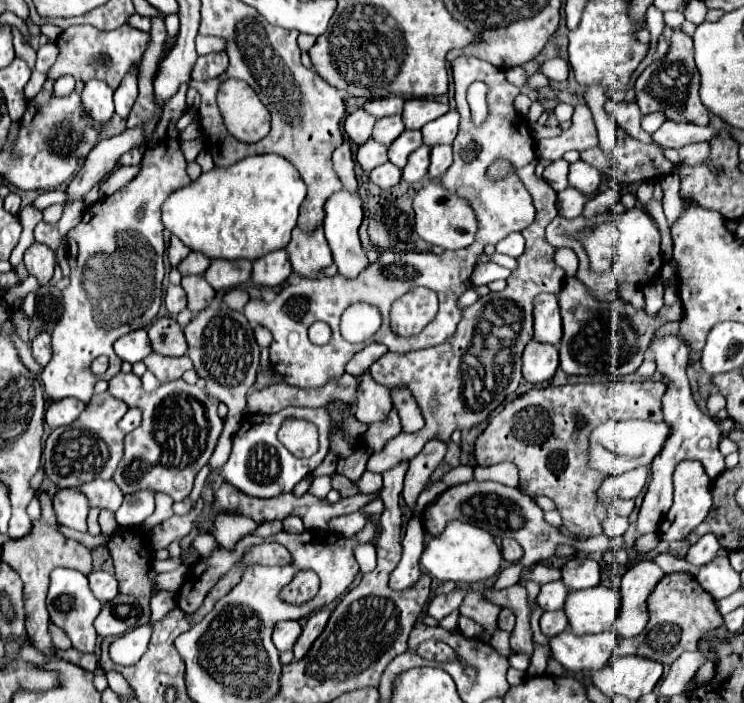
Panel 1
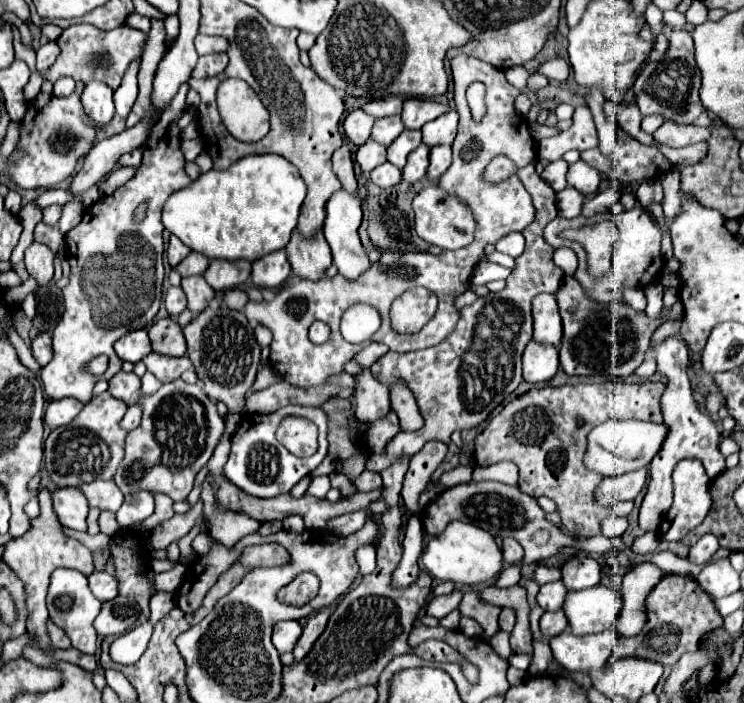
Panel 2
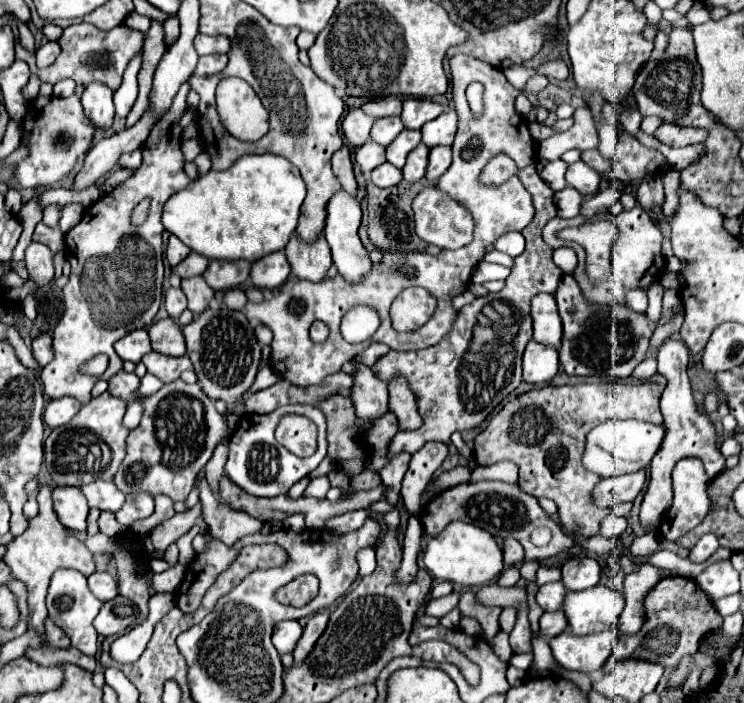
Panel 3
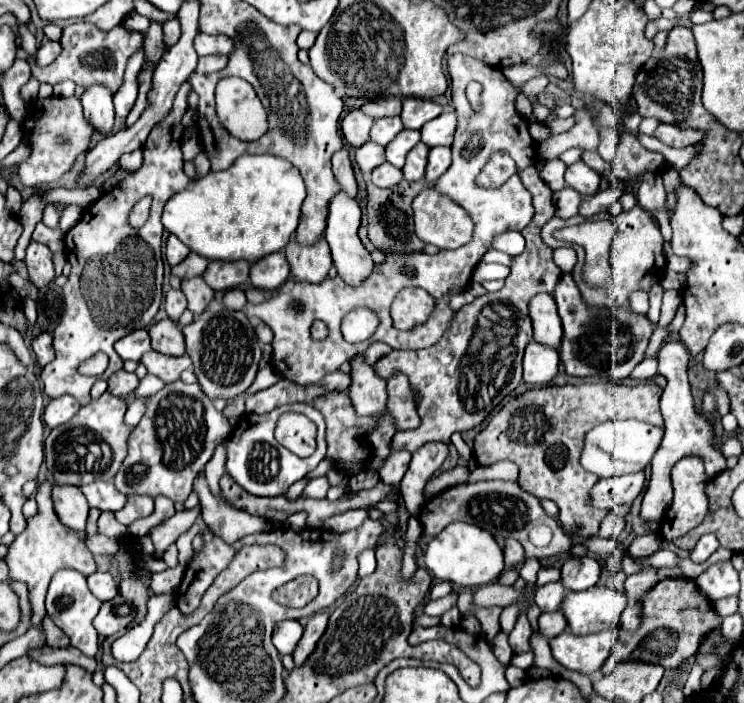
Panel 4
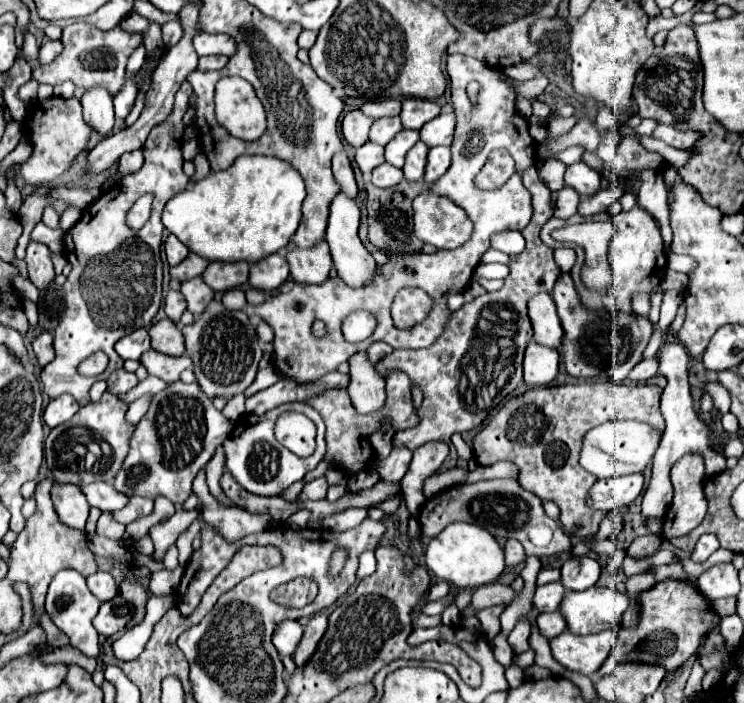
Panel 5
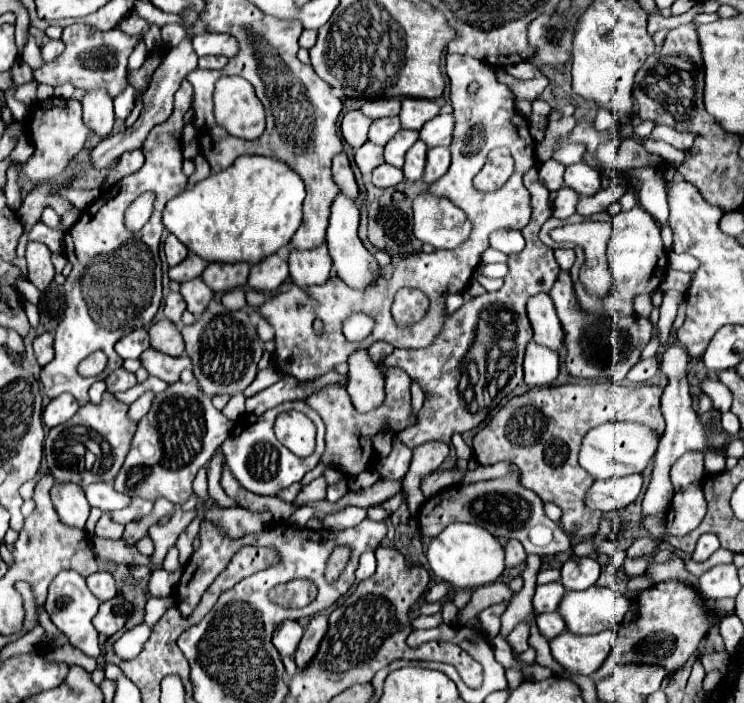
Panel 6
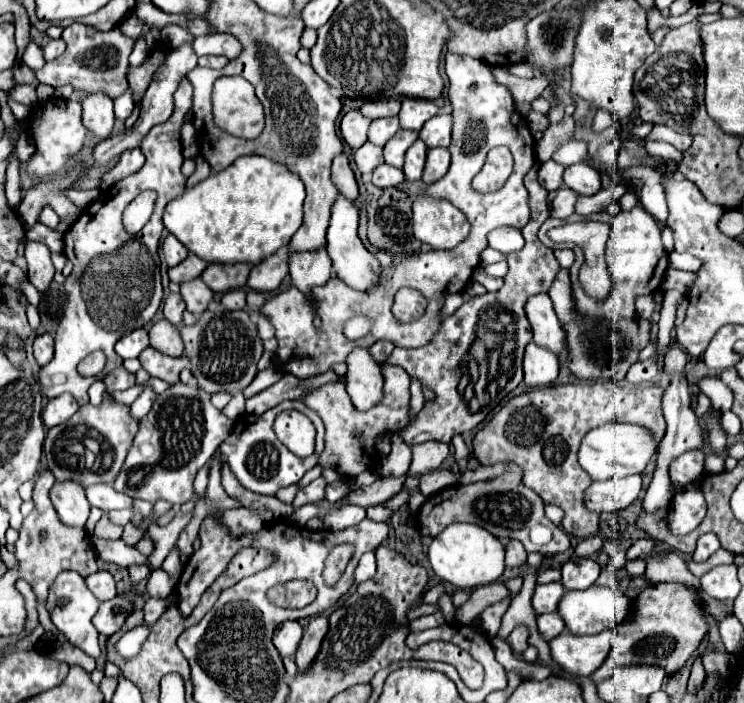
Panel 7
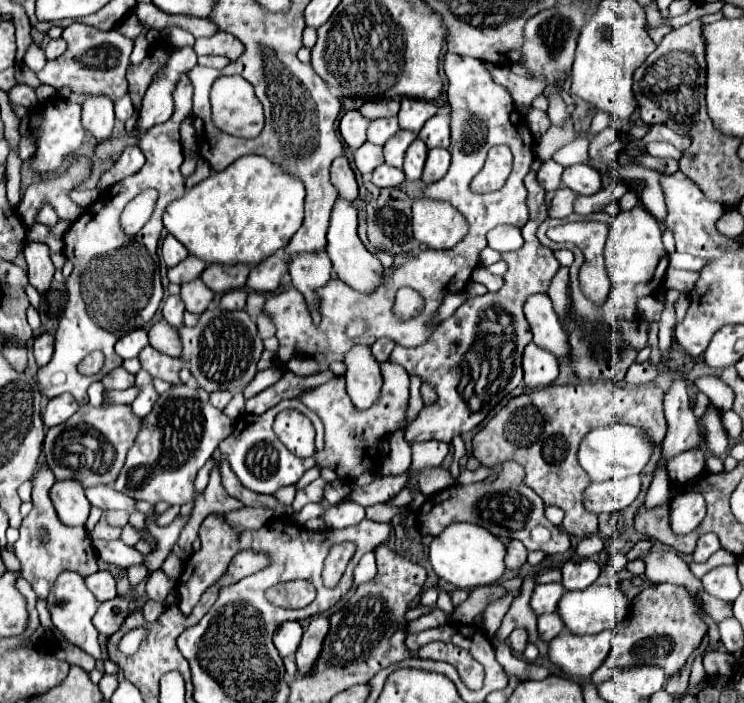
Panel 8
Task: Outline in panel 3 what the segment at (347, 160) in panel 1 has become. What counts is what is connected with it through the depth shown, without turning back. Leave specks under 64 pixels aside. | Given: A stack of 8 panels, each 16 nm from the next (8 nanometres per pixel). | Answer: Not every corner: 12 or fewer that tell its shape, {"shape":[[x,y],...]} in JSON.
{"shape":[[342,146],[332,156],[332,170],[350,196],[356,178],[350,152]]}

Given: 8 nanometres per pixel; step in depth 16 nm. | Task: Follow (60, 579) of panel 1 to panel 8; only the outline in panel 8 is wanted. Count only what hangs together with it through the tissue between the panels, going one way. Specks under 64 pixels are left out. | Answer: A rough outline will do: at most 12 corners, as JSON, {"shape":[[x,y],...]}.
{"shape":[[76,572],[48,594],[52,624],[96,660],[98,600]]}

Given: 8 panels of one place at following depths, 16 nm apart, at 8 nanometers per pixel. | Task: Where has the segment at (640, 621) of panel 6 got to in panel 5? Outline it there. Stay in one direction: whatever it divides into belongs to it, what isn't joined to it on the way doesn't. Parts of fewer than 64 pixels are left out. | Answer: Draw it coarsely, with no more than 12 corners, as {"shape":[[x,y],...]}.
{"shape":[[694,584],[640,594],[598,674],[626,662],[678,670],[720,618]]}

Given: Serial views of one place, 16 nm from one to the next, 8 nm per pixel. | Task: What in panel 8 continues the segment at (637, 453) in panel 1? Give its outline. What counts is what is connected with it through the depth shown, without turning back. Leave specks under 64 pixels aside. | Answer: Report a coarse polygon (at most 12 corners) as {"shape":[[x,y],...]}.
{"shape":[[636,426],[584,436],[580,466],[592,482],[640,474],[652,444]]}

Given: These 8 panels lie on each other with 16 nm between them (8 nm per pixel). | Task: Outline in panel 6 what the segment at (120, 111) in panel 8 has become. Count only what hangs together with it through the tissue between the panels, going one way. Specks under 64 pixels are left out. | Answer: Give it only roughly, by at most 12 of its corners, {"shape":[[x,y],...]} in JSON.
{"shape":[[132,86],[114,100],[116,118],[130,116],[134,108]]}

